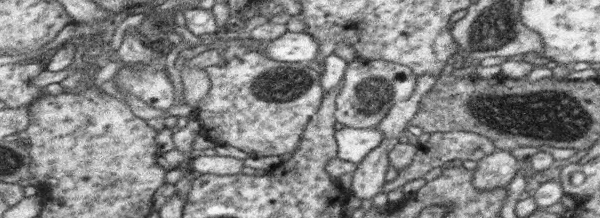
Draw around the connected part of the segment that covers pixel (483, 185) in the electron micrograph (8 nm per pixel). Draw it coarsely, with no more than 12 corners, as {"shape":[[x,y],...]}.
{"shape":[[496,150],[477,161],[472,184],[482,191],[505,188],[520,161]]}

